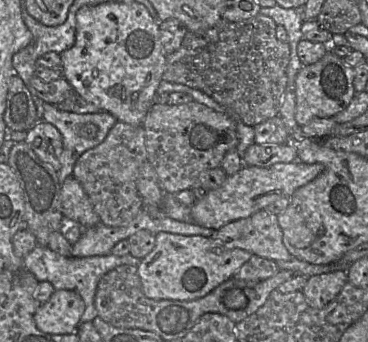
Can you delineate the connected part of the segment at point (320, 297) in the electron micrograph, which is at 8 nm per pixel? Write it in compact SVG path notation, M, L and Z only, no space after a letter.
M338 269L307 277L307 282L301 291L309 306L321 309L337 297L346 282L346 270Z

